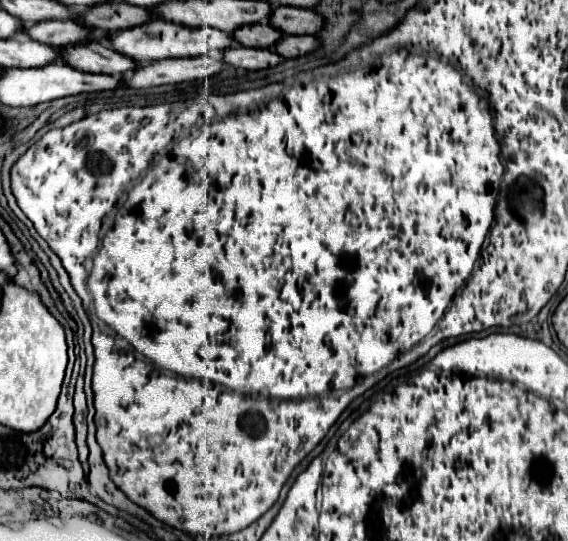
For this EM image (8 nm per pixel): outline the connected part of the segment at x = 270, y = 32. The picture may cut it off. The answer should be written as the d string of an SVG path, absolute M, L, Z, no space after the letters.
M258 22L254 26L238 28L232 36L242 46L248 46L248 48L270 48L272 50L272 46L276 46L284 34L280 30L276 30L274 26L270 26L268 22Z

